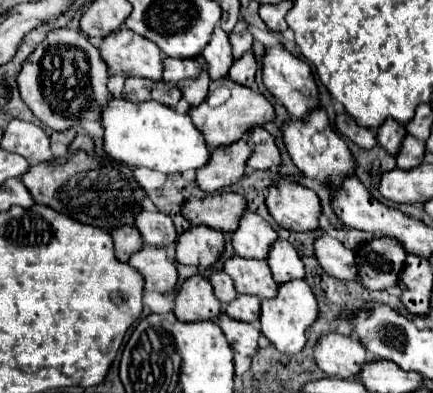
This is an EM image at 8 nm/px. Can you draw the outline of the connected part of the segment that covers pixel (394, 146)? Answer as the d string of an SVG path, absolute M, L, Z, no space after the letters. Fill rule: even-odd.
M386 119L386 123L384 123L382 127L378 127L376 135L378 135L378 143L380 143L392 157L396 157L398 151L400 151L400 147L402 147L404 137L408 135L408 131L406 131L406 127L404 127L402 123L398 123L398 121L394 121L394 119Z

